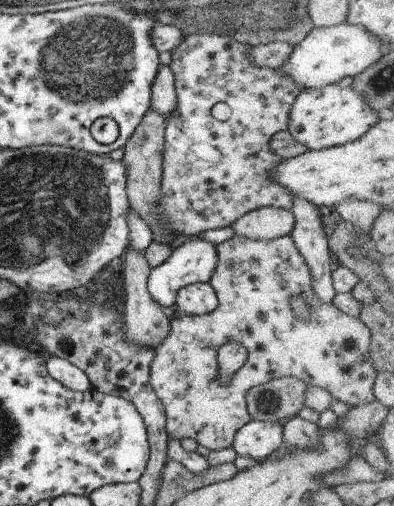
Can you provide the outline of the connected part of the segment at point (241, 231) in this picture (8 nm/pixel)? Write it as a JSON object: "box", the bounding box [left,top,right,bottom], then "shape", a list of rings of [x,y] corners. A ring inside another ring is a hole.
{"box":[230,207,294,241],"shape":[[[263,207],[243,215],[230,227],[237,236],[260,241],[291,235],[294,224],[292,211]]]}

